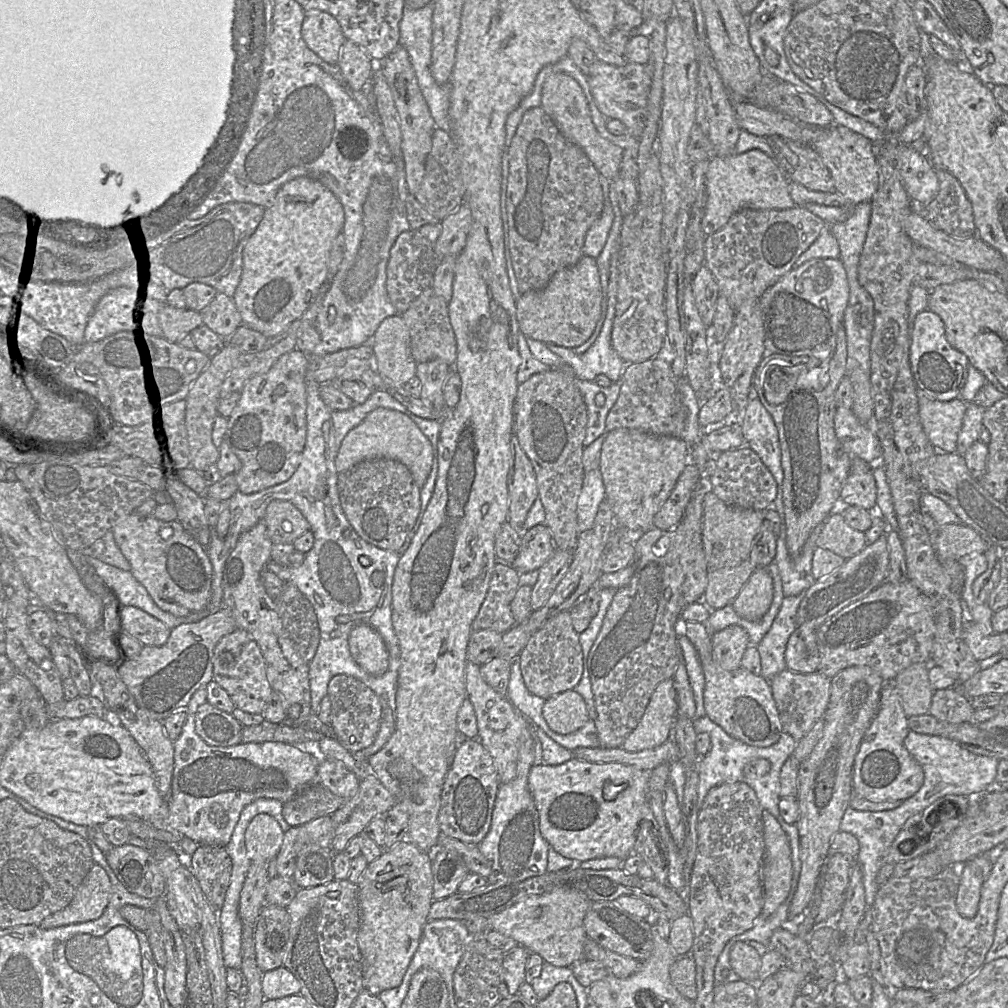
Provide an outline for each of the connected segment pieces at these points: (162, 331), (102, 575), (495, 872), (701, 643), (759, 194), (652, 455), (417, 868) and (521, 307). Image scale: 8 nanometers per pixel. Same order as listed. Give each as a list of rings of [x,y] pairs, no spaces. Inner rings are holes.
[[[162,306],[158,312],[159,336],[171,343],[178,342],[185,334],[203,325],[200,312]]]
[[[307,381],[306,384],[306,442],[296,471],[285,482],[259,492],[244,494],[238,490],[228,500],[230,521],[226,536],[224,538],[218,536],[215,528],[211,528],[210,542],[205,548],[212,564],[211,596],[204,609],[184,617],[175,616],[159,608],[145,587],[134,578],[130,571],[123,571],[98,558],[85,557],[104,584],[118,596],[122,606],[137,607],[163,622],[171,630],[180,624],[200,621],[223,606],[224,567],[239,537],[264,518],[270,502],[273,500],[291,502],[309,522],[310,530],[314,535],[314,545],[310,551],[305,553],[305,559],[301,565],[283,566],[270,560],[266,569],[275,573],[283,581],[292,582],[310,601],[317,616],[320,641],[313,659],[309,662],[311,712],[318,713],[321,700],[327,695],[330,680],[338,674],[346,674],[362,681],[378,696],[382,707],[379,731],[372,745],[355,754],[357,760],[366,765],[368,759],[388,742],[396,725],[396,693],[401,660],[399,643],[392,624],[392,583],[400,554],[397,551],[378,548],[361,539],[354,531],[340,504],[337,488],[339,473],[335,467],[335,458],[347,433],[362,423],[366,416],[377,408],[397,410],[410,416],[430,440],[434,456],[438,456],[437,444],[441,421],[413,414],[383,390],[373,392],[363,404],[354,404],[344,411],[332,411],[320,397],[320,386],[315,381]],[[361,556],[370,559],[369,566],[363,567],[360,564]],[[375,571],[384,573],[384,583],[380,587],[372,583],[372,574]],[[359,624],[368,624],[376,629],[386,645],[389,653],[389,666],[383,675],[375,676],[365,672],[351,656],[348,645],[349,634]]]
[[[526,739],[520,746],[516,777],[508,783],[500,784],[491,828],[478,845],[480,852],[491,863],[491,874],[487,883],[521,882],[547,871],[549,844],[539,830],[539,813],[528,788],[528,776],[534,761],[534,739]]]
[[[680,618],[677,621],[677,635],[687,637],[697,651],[705,677],[703,705],[706,716],[724,729],[730,736],[748,745],[769,747],[775,744],[783,731],[776,703],[773,698],[770,680],[761,675],[755,675],[743,667],[732,671],[721,668],[713,659],[712,634],[708,632],[705,622],[684,621]]]
[[[761,150],[713,157],[708,161],[705,174],[708,199],[702,221],[704,233],[707,236],[716,233],[735,212],[744,208],[784,210],[795,207],[788,190],[789,182],[777,162]]]
[[[635,429],[610,431],[601,447],[599,469],[617,527],[647,532],[686,466],[690,447],[681,437],[655,435]]]
[[[404,840],[368,863],[361,875],[358,883],[360,927],[357,942],[362,956],[363,987],[374,995],[401,984],[419,945],[434,901],[431,866],[432,853],[426,853]]]
[[[583,256],[575,265],[557,271],[545,288],[520,295],[516,301],[519,334],[568,348],[580,346],[595,330],[602,313],[602,299],[596,259]]]

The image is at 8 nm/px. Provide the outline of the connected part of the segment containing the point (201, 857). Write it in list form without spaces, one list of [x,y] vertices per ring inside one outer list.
[[[200,844],[191,855],[191,871],[215,911],[223,906],[231,869],[231,858],[225,847]]]

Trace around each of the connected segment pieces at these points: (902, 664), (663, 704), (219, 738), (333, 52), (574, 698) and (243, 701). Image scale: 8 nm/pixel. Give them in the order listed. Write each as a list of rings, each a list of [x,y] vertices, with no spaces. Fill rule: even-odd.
[[[910,580],[900,583],[885,581],[862,599],[844,607],[817,628],[817,644],[820,664],[817,673],[832,679],[850,666],[868,666],[885,682],[893,682],[896,676],[915,663],[930,663],[930,652],[936,631],[935,602],[922,593]]]
[[[666,679],[655,688],[636,728],[623,741],[622,749],[639,752],[660,746],[672,737],[676,717],[673,679]]]
[[[205,702],[197,708],[194,720],[196,733],[209,746],[229,747],[241,743],[243,726],[231,713]]]
[[[306,12],[302,37],[316,55],[329,64],[338,64],[346,41],[337,19],[327,12]]]
[[[573,689],[546,699],[542,714],[551,730],[563,735],[577,731],[590,719],[584,698]]]
[[[237,628],[218,641],[214,648],[212,665],[212,680],[227,692],[236,708],[251,714],[260,714],[263,711],[271,697],[272,688],[267,679],[266,662],[262,652],[246,630]],[[226,651],[234,656],[234,661],[228,665],[221,661],[221,654]]]

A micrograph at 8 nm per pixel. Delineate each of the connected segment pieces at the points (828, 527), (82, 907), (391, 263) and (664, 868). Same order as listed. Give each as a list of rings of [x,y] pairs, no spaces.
[[[840,511],[827,517],[817,539],[818,547],[828,549],[844,559],[855,556],[866,545],[865,534],[852,528]]]
[[[94,863],[78,887],[70,904],[44,918],[39,927],[50,929],[96,920],[104,913],[110,900],[110,894],[109,876],[101,866]]]
[[[408,230],[398,236],[393,244],[387,263],[386,290],[389,300],[402,315],[422,292],[431,286],[439,264],[439,257],[431,241],[419,233],[419,230]]]
[[[648,803],[648,814],[639,822],[636,830],[634,854],[639,855],[652,869],[654,878],[667,884],[669,868],[668,849],[662,840],[658,823]]]

